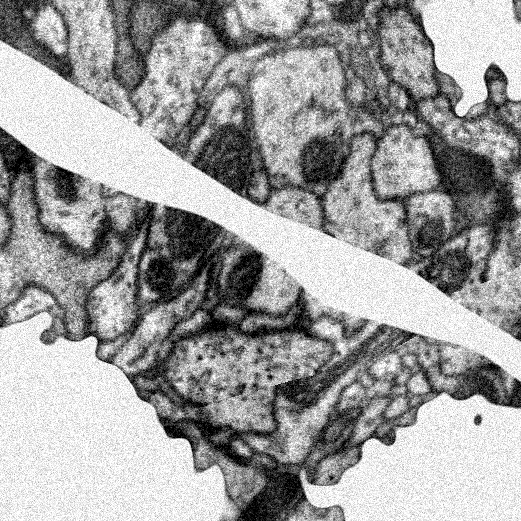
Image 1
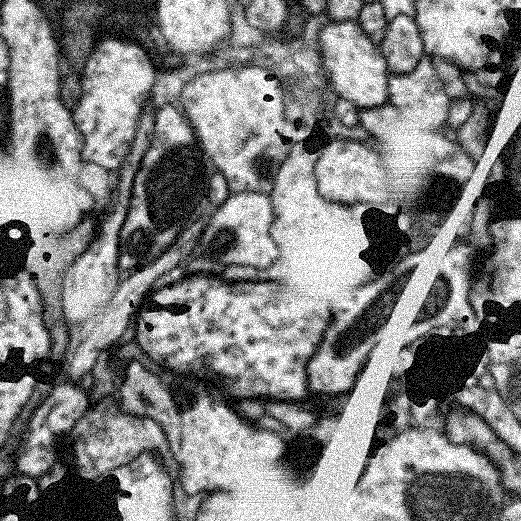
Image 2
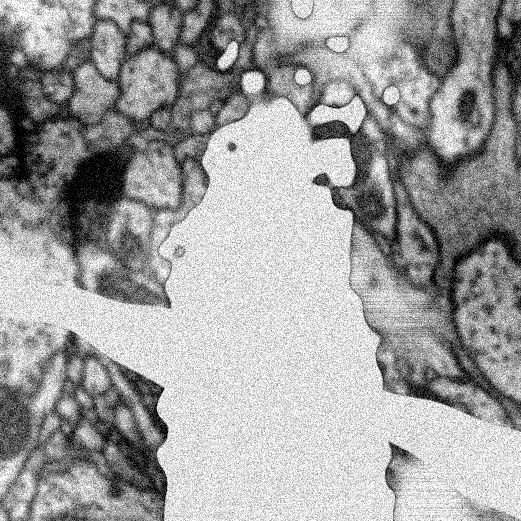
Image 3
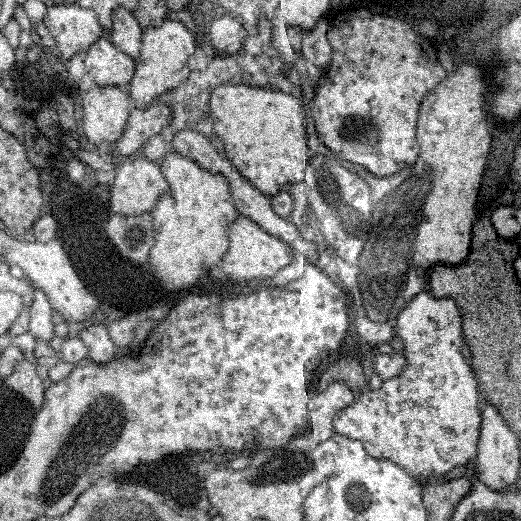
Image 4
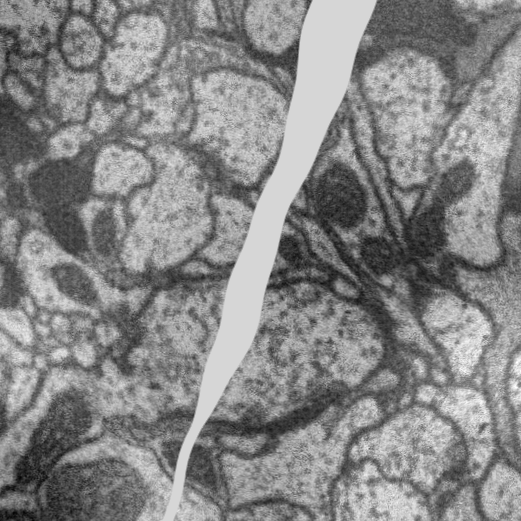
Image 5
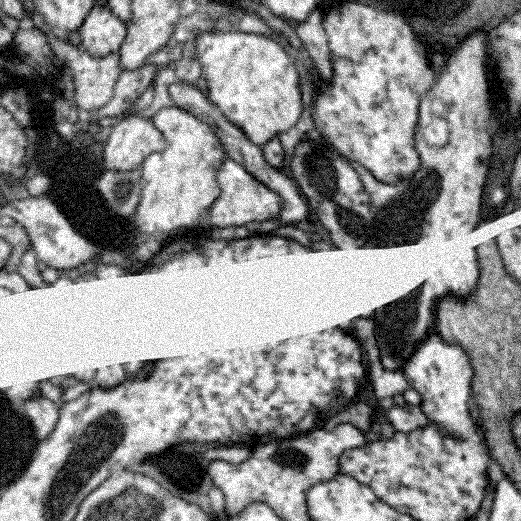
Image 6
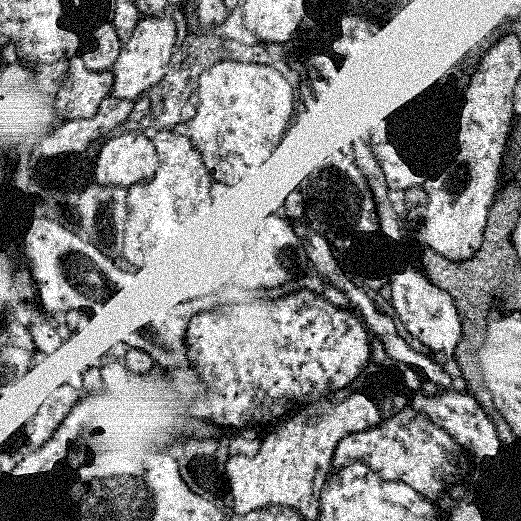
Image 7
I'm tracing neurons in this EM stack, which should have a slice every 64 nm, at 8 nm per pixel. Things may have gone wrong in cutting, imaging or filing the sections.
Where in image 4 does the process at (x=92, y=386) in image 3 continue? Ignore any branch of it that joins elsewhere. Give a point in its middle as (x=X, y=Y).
(x=73, y=350)

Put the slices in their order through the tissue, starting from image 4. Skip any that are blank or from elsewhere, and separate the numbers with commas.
4, 6, 5, 7, 2, 1, 3

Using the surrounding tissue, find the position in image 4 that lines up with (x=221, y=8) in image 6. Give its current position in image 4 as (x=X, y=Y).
(x=233, y=66)

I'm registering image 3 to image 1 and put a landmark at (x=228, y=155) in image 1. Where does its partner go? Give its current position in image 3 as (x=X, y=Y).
(x=329, y=128)

